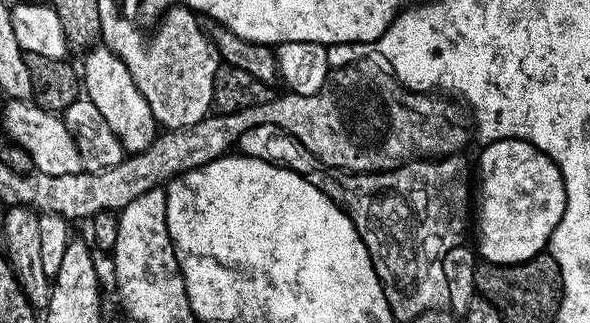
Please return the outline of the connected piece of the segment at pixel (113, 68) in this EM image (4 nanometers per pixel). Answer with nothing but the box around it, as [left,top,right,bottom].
[80,44,160,154]

